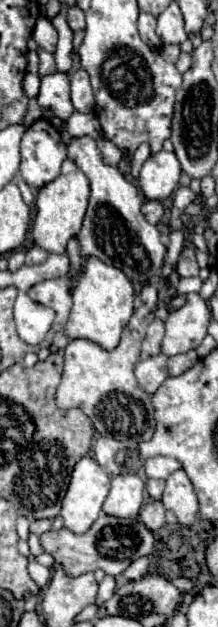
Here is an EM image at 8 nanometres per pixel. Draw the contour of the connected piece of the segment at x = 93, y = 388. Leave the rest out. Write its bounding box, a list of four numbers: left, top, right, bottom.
[56,282,158,442]

